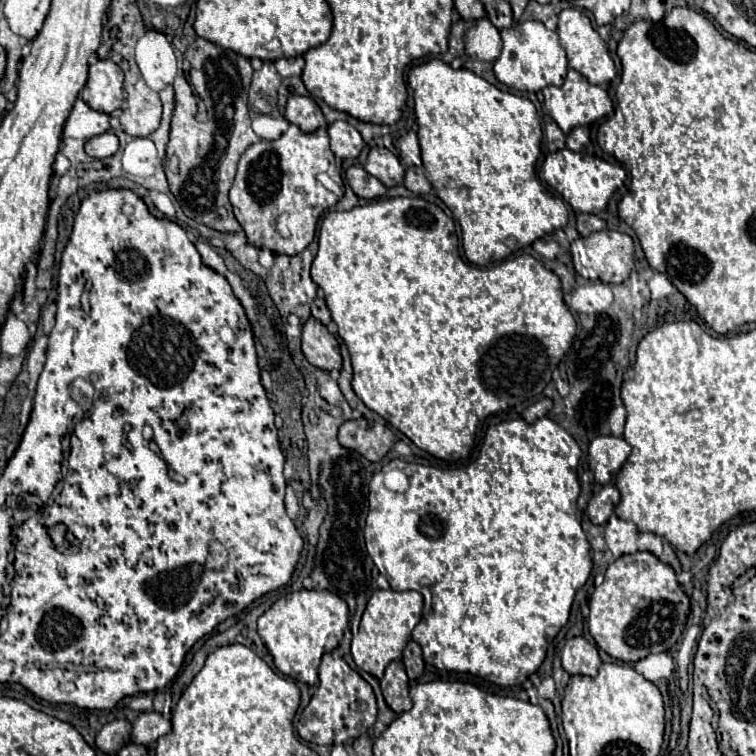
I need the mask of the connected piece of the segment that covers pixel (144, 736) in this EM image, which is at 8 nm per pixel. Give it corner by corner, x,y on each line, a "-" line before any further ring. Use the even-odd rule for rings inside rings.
151,711
151,713
143,713
137,717
137,721
133,723
133,731
131,731
131,741
137,745
153,745
159,737
167,735
171,731
171,721
165,719
163,715

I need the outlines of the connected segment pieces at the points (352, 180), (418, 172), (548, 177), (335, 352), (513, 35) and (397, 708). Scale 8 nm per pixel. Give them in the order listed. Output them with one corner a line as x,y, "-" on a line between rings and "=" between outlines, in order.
351,165
347,169
347,181
349,181
349,187
353,189
353,193
367,201
379,199
387,193
387,187
379,179
371,177
361,165
=
409,167
407,173
405,173
403,185
405,185
409,191
419,193
419,195
425,195
425,193
431,191
431,185
429,185
429,181
427,181
427,177
425,177
425,173
423,173
421,167
=
561,149
547,155
547,159
539,169
539,179
551,185
573,207
573,211
597,215
607,207
607,201
611,199
611,195
623,185
625,171
617,163
607,163
599,157
575,153
571,149
=
309,317
307,323
303,325
301,349
303,349
303,355
307,357
307,361
311,365
325,369
325,371
341,369
339,341
315,317
=
525,21
515,23
509,29
501,29
499,33
503,49
499,59
493,63
493,71
503,85
517,91
541,91
547,85
561,87
567,75
567,57
555,31
549,31
539,21
=
393,661
387,665
385,675
381,679
381,691
383,691
385,703
395,713
403,713
413,707
409,693
407,693
407,673
401,661

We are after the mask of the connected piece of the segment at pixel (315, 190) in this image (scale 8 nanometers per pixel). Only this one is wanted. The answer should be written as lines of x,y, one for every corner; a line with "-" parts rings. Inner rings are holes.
289,125
289,131
285,131
279,139
259,141
241,155
237,175
229,191
229,201
249,245
269,249
275,255
299,255
313,241
319,217
339,201
335,193
327,191
315,179
317,173
327,173
335,183
343,185
335,159
329,151
329,137
325,135
325,129
305,135
299,127
-
283,213
289,215
289,237
283,237
277,231
277,221

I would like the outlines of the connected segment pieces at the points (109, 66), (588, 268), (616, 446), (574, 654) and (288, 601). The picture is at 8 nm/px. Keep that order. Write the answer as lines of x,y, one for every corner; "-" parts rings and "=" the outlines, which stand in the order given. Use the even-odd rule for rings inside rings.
95,59
81,93
83,101
101,113
113,113
123,105
123,71
111,59
=
597,231
589,237
579,237
571,243
571,257
575,271
589,281
603,281
603,283
621,283
629,277
633,269
633,239
627,233
619,231
=
599,435
589,445
589,467
595,475
595,481
605,485
613,483
621,465
631,453
629,443
623,437
=
585,637
569,639
561,651
561,661
563,661
563,669
569,675
595,677
597,669
601,665
597,647
593,643
589,643
=
301,589
275,601
257,621
259,635
269,649
275,667
295,681
317,685
319,661
325,653
331,653
349,625
349,609
343,599
331,591

